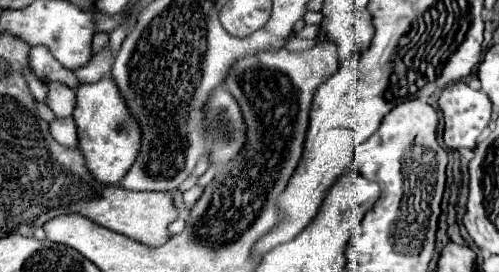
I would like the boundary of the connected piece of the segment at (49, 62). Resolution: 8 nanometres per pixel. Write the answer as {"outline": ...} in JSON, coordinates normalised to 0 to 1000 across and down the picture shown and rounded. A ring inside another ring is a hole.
{"outline":[[[64,173],[56,195],[56,232],[68,254],[68,268],[80,290],[100,290],[100,298],[120,298],[132,305],[136,320],[152,327],[156,320],[156,290],[148,283],[148,268],[140,254],[132,254],[124,232],[116,232],[108,217],[108,202],[92,180],[92,173]]]}

